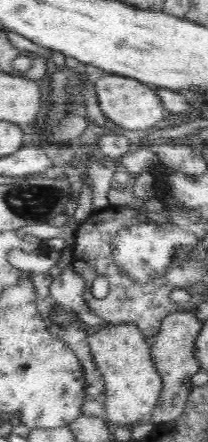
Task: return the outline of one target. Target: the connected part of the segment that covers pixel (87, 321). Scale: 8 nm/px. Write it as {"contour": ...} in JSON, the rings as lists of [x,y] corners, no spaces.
{"contour":[[[69,264],[57,278],[52,280],[50,295],[56,300],[57,304],[64,306],[67,310],[75,311],[77,318],[85,327],[105,328],[110,323],[89,310],[83,298],[84,288],[84,278],[81,278]]]}

